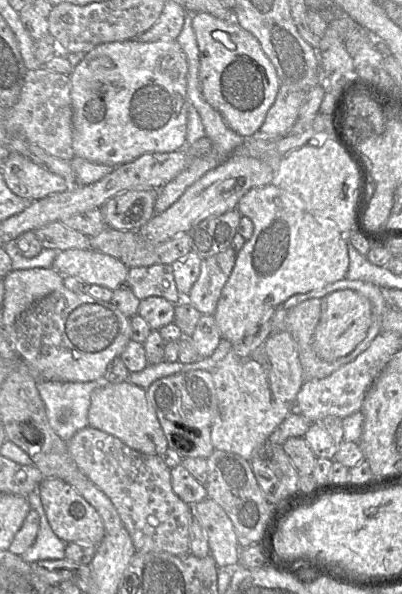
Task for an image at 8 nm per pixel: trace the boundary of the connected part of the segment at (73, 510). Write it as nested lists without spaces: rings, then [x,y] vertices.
[[[57,478],[43,479],[39,494],[49,525],[62,542],[98,546],[103,540],[106,533],[100,515],[72,486]]]

